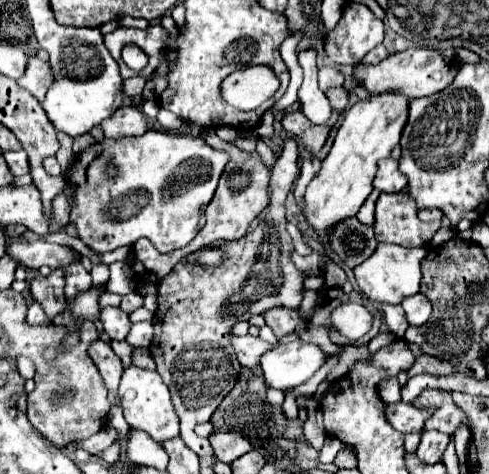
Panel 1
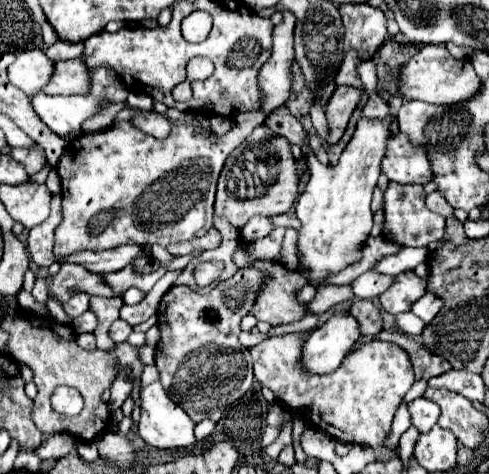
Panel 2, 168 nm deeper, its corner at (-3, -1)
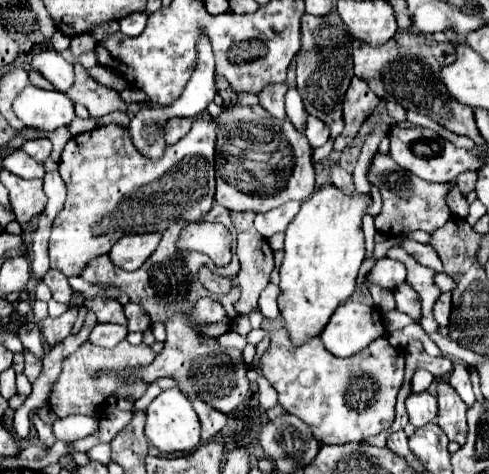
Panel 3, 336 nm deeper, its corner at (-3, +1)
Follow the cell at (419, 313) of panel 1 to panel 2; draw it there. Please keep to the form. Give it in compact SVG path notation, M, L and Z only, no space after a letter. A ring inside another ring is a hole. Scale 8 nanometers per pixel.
M426 292L414 306L412 306L412 312L422 318L426 324L430 324L430 320L440 312L442 308L442 298L436 296L434 292Z

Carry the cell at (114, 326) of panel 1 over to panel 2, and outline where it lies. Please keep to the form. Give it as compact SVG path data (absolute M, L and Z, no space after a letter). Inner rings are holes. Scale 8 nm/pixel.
M116 320L116 322L110 326L110 338L112 338L114 342L124 342L124 340L128 340L130 332L132 332L132 326L130 326L128 322L124 322L124 320Z

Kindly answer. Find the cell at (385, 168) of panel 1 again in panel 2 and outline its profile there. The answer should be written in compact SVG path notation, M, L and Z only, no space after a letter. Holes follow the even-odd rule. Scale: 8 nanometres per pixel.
M402 134L390 136L382 170L390 180L400 184L428 184L434 178L426 148L410 144L410 138Z

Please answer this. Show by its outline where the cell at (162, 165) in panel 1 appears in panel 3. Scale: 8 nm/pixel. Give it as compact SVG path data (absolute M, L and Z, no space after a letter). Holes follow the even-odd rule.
M208 118L194 120L190 132L178 144L166 146L164 156L158 160L150 160L142 152L138 152L132 144L130 132L118 124L100 126L70 138L62 150L58 168L62 180L66 182L68 196L64 208L52 224L52 234L48 242L50 266L60 270L64 276L78 276L86 262L108 254L112 244L126 234L164 232L172 222L180 220L200 224L214 204L214 150L220 130L222 126Z

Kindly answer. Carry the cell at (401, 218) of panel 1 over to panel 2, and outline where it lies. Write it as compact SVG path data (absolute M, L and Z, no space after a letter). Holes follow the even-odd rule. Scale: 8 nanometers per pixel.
M390 182L386 188L386 196L384 196L384 230L382 230L382 234L388 240L394 240L402 246L428 246L430 242L438 242L444 236L444 216L434 214L426 208L426 196L428 194L424 192L424 186Z

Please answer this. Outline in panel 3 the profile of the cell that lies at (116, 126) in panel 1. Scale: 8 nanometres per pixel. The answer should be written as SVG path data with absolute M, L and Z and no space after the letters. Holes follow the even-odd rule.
M170 118L166 122L166 144L174 144L178 142L186 130L190 130L190 118Z

